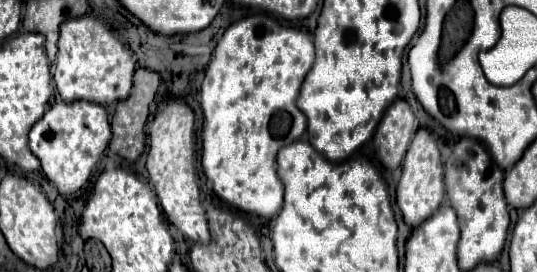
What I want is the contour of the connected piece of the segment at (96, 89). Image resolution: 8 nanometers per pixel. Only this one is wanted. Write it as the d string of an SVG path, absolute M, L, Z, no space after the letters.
M81 16L63 22L57 46L59 54L53 80L65 102L89 100L105 106L115 100L127 98L135 72L133 52L113 36L105 22L93 16Z

